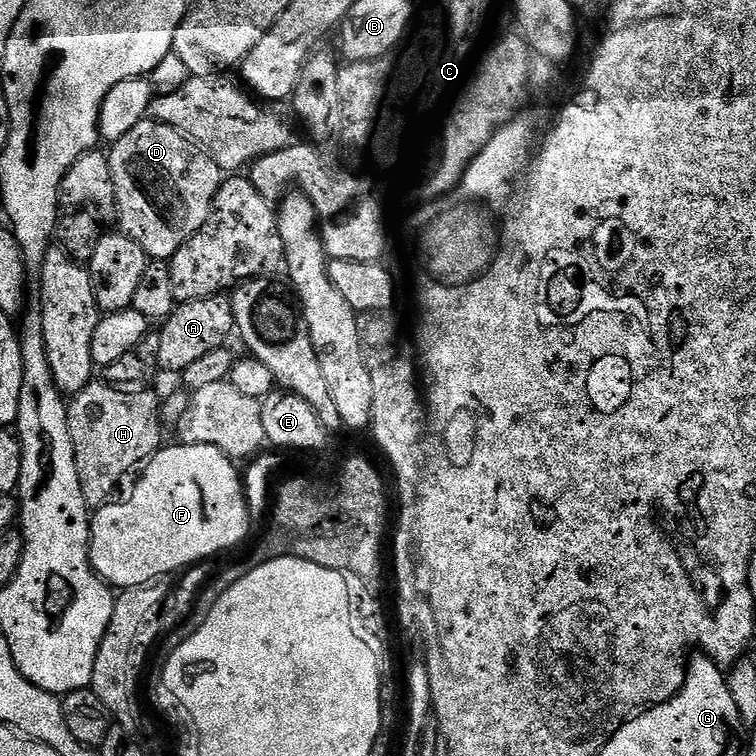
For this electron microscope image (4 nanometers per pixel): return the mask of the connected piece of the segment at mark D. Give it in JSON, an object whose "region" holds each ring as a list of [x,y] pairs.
{"region":[[[151,118],[140,120],[134,130],[118,138],[118,142],[111,145],[107,157],[114,182],[114,213],[120,219],[119,231],[134,238],[134,242],[138,242],[153,261],[171,261],[172,255],[206,222],[222,183],[222,170],[182,134]]]}

